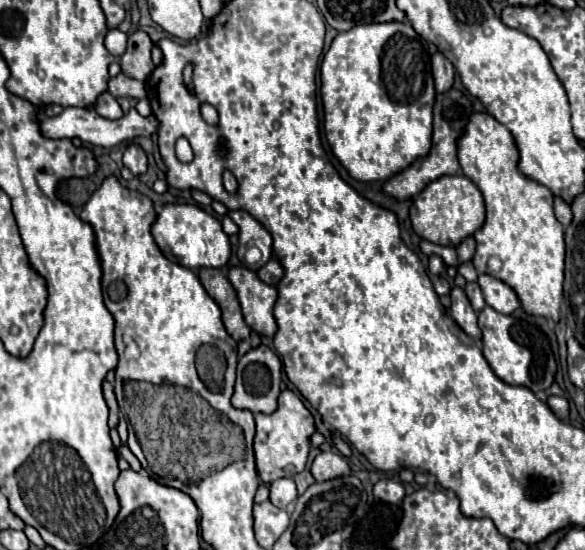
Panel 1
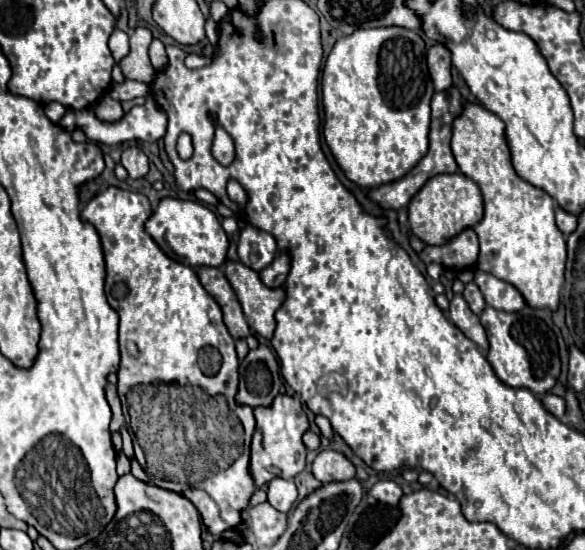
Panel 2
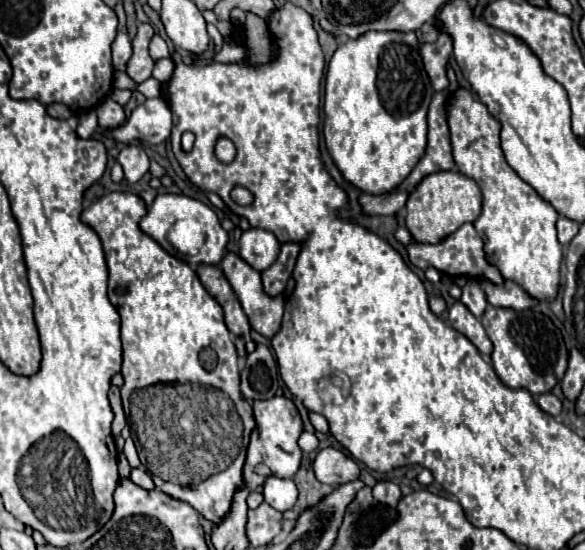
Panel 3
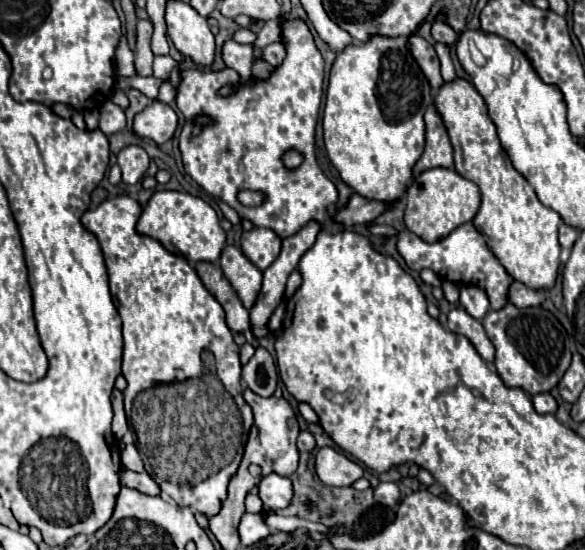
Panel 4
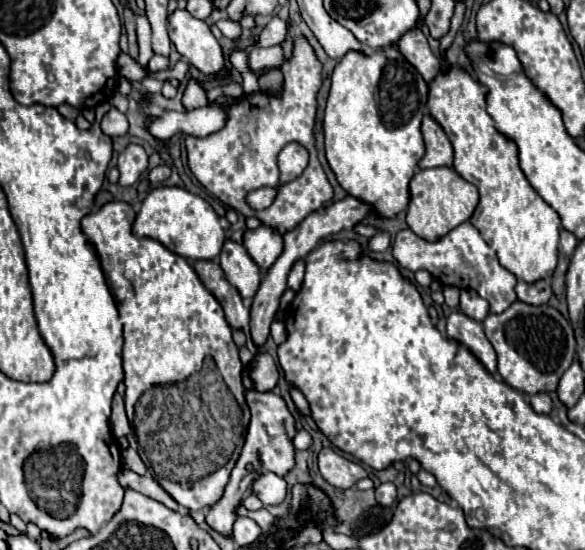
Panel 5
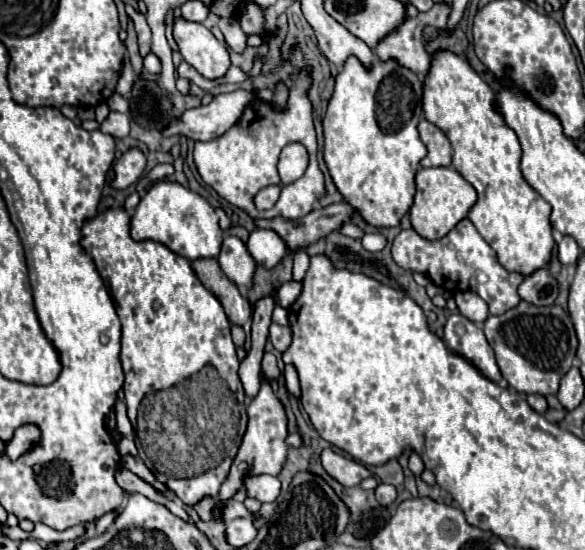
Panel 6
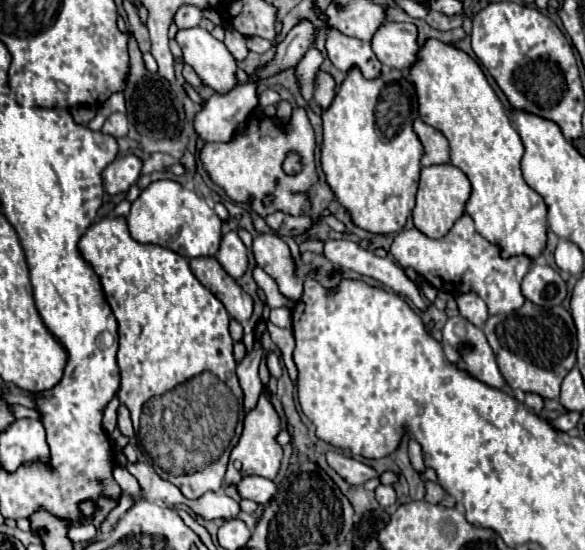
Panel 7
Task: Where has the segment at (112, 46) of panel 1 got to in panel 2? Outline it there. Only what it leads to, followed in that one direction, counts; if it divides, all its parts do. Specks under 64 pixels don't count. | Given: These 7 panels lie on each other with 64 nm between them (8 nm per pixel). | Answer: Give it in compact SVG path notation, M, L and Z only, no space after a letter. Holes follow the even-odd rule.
M116 28L116 30L112 32L110 40L108 40L108 48L110 48L114 60L120 62L120 60L130 52L130 46L128 46L128 34Z

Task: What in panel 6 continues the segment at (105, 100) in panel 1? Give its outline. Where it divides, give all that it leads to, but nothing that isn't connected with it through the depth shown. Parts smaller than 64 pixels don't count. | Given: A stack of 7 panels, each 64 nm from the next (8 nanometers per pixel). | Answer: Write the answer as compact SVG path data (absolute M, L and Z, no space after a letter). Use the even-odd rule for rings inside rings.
M110 112L106 116L106 120L100 124L100 130L104 134L110 134L114 138L124 138L128 136L128 130L130 130L130 120L126 114L120 114L120 112Z

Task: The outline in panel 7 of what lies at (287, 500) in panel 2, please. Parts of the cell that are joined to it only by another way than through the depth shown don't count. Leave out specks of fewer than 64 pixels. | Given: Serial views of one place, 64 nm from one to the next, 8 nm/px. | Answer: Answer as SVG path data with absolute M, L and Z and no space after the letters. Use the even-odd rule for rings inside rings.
M246 476L246 478L240 480L238 490L240 490L242 498L250 498L250 500L254 500L258 504L266 504L276 494L276 484L272 480L268 480L268 478Z

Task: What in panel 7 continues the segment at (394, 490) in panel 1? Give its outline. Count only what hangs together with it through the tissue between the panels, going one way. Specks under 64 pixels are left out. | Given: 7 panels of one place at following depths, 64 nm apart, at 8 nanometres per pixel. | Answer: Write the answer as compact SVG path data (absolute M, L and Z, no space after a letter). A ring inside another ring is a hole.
M380 484L376 488L376 500L382 504L382 506L392 506L396 502L396 492L392 486L386 486L386 484Z

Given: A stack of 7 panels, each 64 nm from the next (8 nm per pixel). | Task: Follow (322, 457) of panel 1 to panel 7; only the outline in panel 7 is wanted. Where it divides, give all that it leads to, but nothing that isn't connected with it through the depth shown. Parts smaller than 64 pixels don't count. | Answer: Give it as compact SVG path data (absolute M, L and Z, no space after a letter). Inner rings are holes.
M326 452L326 462L330 468L334 468L348 484L364 484L370 478L376 478L376 470L366 466L364 462L358 462L354 458L348 458L340 452Z

